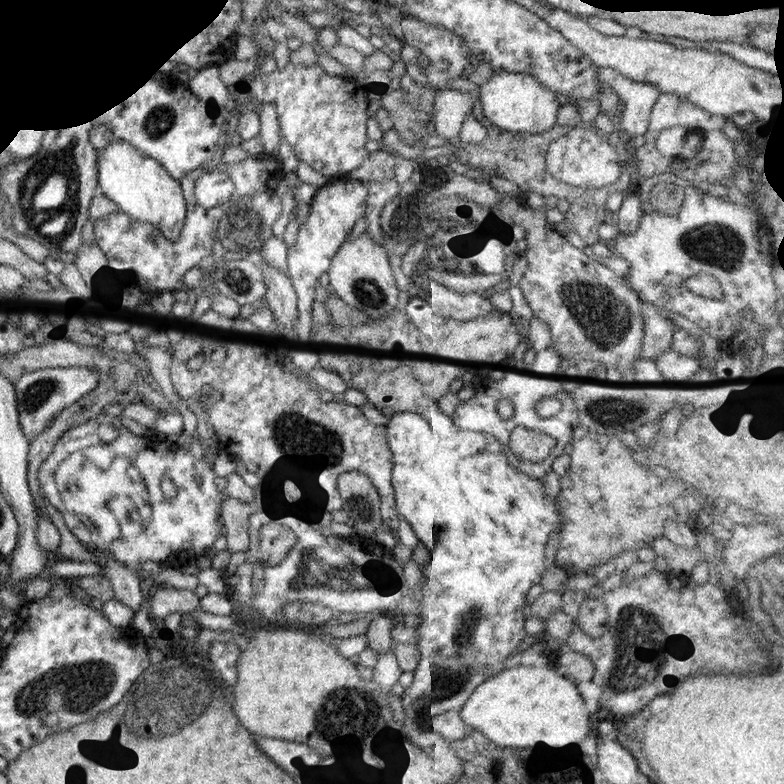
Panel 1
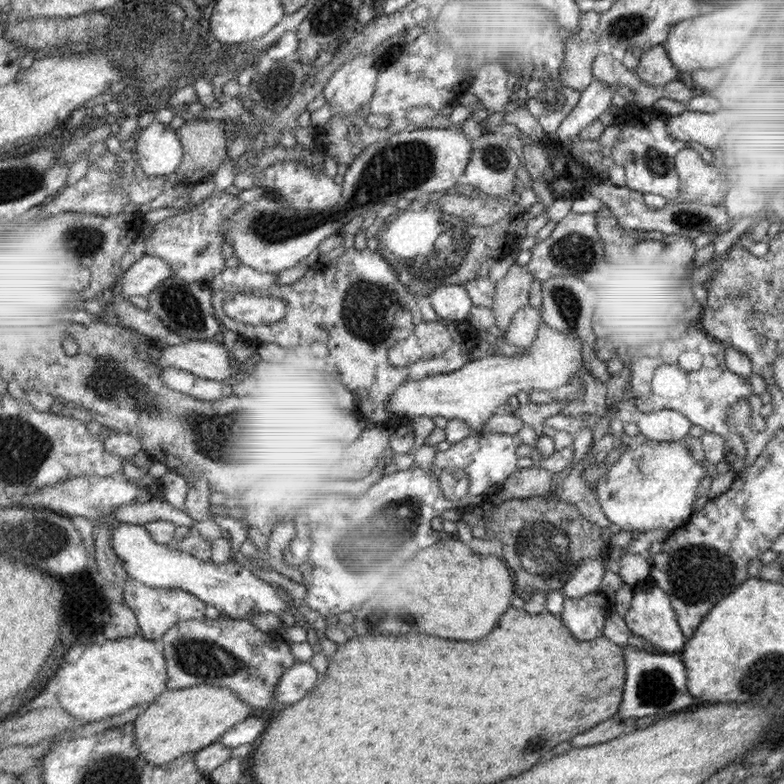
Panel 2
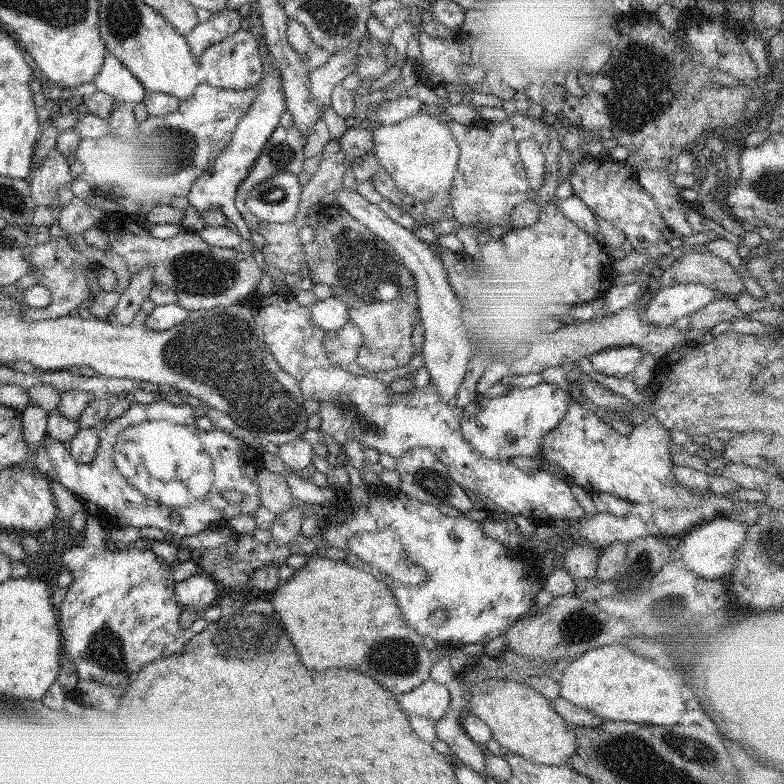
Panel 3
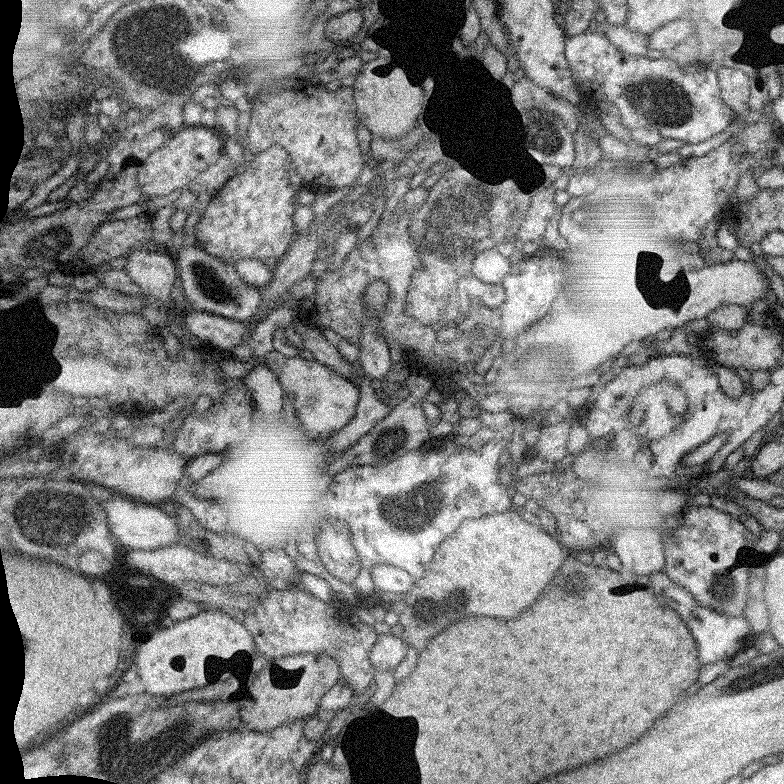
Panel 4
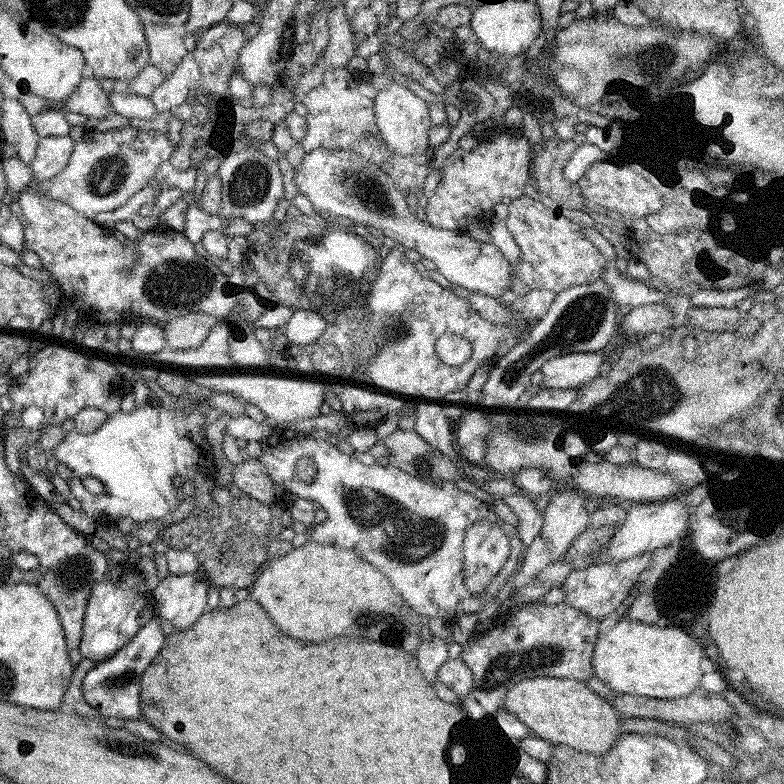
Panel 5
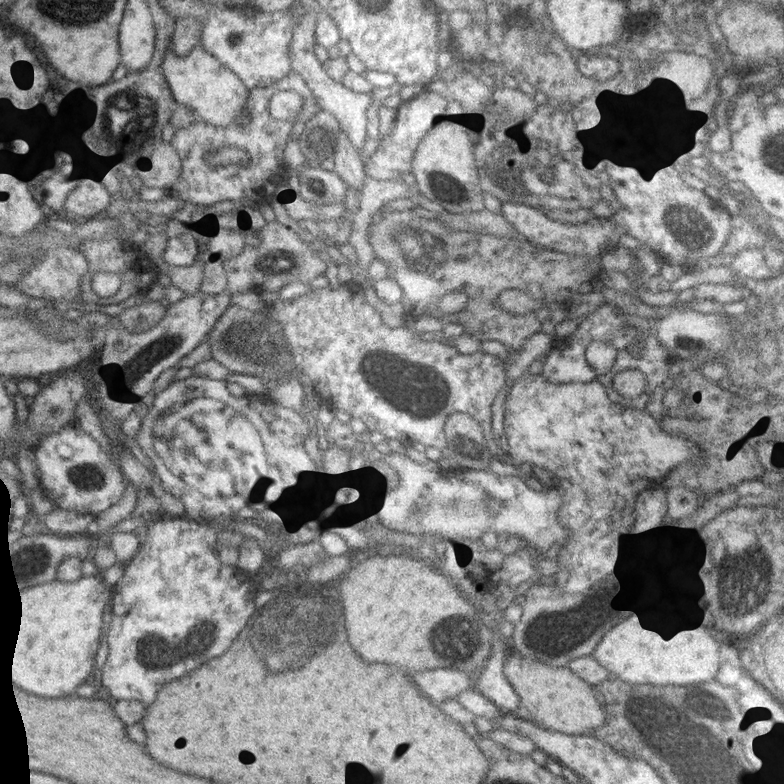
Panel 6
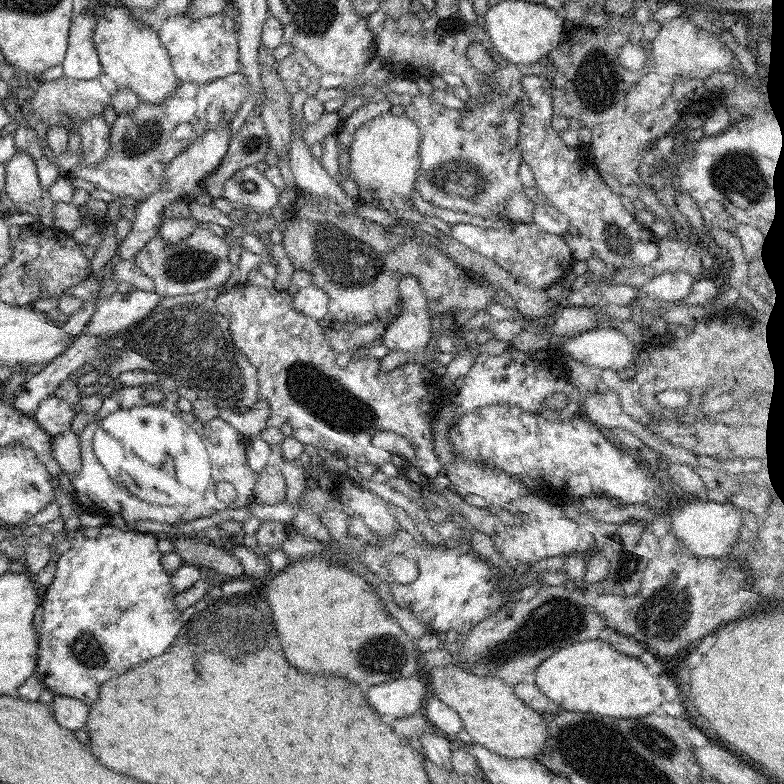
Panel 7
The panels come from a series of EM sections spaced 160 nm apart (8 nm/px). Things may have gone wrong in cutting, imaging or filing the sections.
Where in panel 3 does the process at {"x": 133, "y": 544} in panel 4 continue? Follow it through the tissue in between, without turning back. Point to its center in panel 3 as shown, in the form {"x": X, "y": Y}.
{"x": 709, "y": 551}

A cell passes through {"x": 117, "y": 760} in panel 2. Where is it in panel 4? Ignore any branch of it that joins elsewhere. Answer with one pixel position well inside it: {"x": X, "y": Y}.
{"x": 254, "y": 779}

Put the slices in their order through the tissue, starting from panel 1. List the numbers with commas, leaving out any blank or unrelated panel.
1, 6, 7, 3, 4, 5, 2

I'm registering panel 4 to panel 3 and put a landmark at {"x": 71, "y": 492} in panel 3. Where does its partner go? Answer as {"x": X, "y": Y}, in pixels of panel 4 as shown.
{"x": 751, "y": 436}

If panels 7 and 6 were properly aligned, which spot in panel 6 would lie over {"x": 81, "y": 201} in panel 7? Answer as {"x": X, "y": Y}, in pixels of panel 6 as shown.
{"x": 145, "y": 205}

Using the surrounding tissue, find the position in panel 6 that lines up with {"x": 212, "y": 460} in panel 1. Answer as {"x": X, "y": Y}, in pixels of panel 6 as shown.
{"x": 312, "y": 406}

